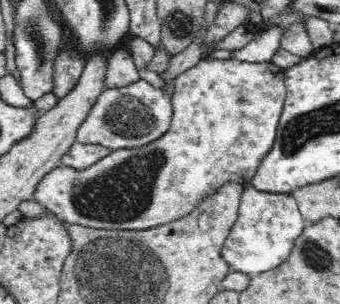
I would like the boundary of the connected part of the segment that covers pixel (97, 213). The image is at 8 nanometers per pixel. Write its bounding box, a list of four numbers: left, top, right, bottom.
[34,59,286,230]

